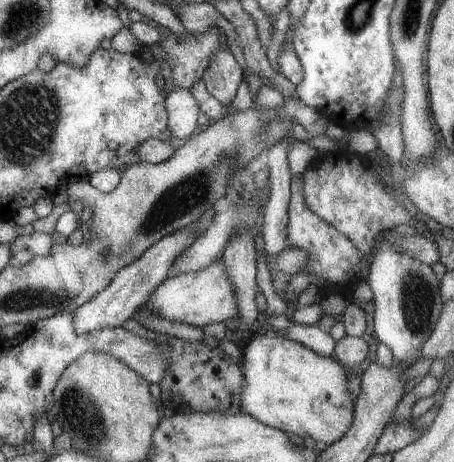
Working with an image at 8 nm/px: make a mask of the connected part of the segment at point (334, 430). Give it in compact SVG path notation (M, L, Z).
M264 334L251 339L243 352L239 361L243 382L241 411L283 432L291 432L301 438L313 438L318 445L333 444L347 432L352 423L354 398L347 386L347 370L336 359L319 356L300 342Z

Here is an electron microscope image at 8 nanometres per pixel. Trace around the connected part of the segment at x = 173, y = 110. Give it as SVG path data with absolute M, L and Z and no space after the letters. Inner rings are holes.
M173 89L166 96L164 105L167 113L166 125L170 134L179 140L193 136L199 109L189 89Z

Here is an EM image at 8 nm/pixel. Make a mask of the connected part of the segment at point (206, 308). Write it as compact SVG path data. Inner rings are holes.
M221 259L214 260L214 263L195 272L166 277L152 290L146 305L151 314L159 318L165 318L169 322L182 322L189 326L201 327L225 321L227 318L234 320L238 314L232 284Z

